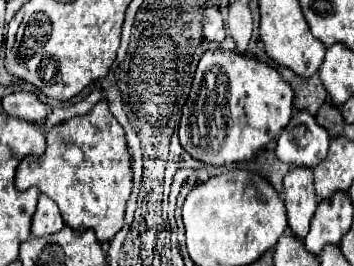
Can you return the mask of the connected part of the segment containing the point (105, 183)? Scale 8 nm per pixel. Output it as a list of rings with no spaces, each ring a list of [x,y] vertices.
[[[98,101],[90,113],[60,123],[46,133],[46,153],[26,157],[16,169],[16,187],[38,187],[62,213],[64,223],[76,233],[94,229],[96,239],[110,241],[124,223],[124,209],[132,191],[130,153],[126,149],[124,129],[112,117],[108,103]]]

